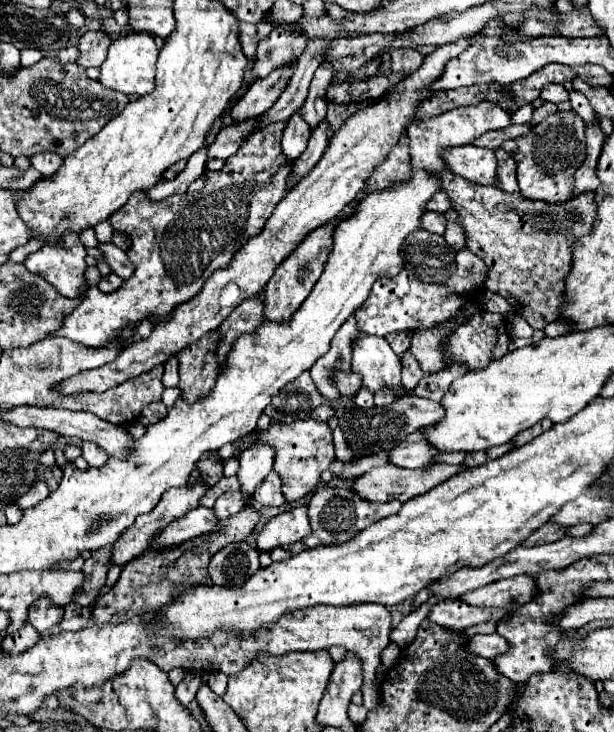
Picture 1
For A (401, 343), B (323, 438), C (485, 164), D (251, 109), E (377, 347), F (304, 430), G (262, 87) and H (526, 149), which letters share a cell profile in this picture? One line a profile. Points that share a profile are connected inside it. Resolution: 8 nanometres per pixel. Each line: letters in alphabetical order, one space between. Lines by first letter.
A
B F
C
D G
E
H

